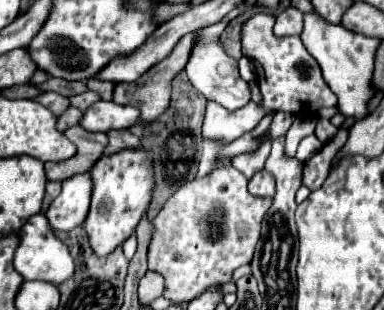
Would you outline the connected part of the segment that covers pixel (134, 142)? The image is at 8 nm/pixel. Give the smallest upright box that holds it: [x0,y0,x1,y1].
[105,130,141,156]

